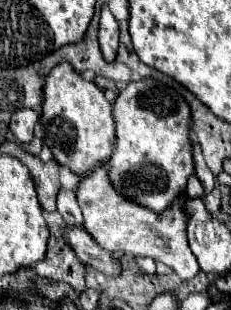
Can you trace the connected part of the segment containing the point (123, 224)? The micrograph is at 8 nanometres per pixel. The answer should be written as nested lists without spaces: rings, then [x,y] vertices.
[[[95,169],[93,173],[81,177],[81,183],[75,193],[79,207],[83,209],[85,231],[105,251],[111,251],[117,257],[151,257],[169,265],[183,281],[191,281],[195,275],[199,275],[199,265],[195,263],[195,255],[189,249],[185,235],[187,215],[181,209],[181,199],[173,203],[165,213],[157,215],[137,203],[123,199],[123,195],[113,189],[107,171],[103,169]]]

